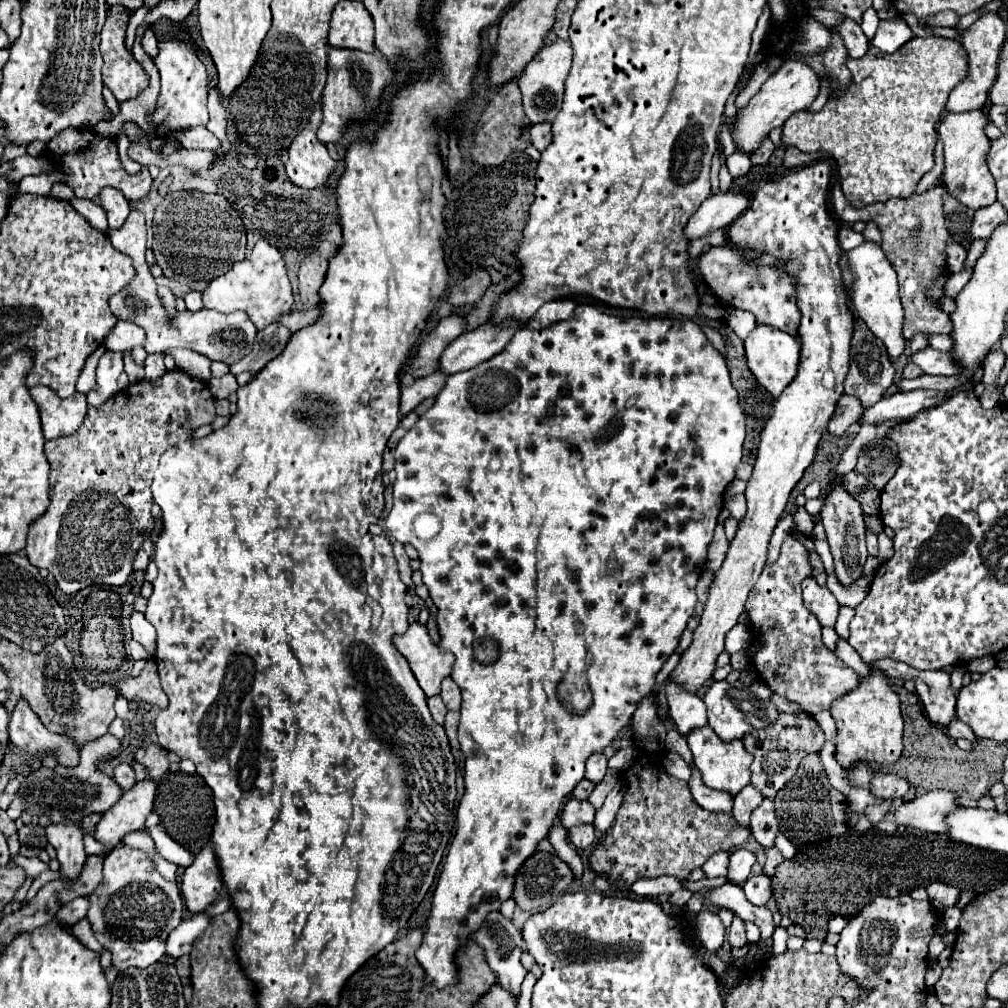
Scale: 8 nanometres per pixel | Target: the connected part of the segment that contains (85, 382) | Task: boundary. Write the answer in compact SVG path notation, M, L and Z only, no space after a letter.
M99 346L99 348L87 358L85 368L83 368L83 372L81 372L79 380L77 380L77 386L75 386L75 390L77 390L79 394L87 396L89 390L95 390L95 388L97 388L97 382L95 382L95 368L97 368L97 362L99 362L99 358L101 358L103 352L105 352L105 347Z

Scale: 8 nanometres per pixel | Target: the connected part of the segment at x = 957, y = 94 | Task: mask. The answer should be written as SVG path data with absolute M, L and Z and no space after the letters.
M989 12L985 16L981 16L977 22L973 22L965 32L963 32L963 48L967 52L967 78L961 80L949 94L947 100L947 112L969 112L969 110L977 110L983 108L989 96L989 90L995 82L995 74L997 74L997 60L999 60L999 52L1001 46L1005 42L1005 22L997 12Z

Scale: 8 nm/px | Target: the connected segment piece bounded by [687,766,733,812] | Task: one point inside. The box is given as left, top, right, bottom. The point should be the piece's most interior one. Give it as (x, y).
(706, 798)

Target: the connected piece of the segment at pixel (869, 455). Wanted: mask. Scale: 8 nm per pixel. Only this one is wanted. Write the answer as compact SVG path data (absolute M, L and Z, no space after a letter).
M875 438L859 452L857 470L881 492L899 468L899 454L893 442L885 442L885 446L877 446L877 442L883 442L883 438Z

